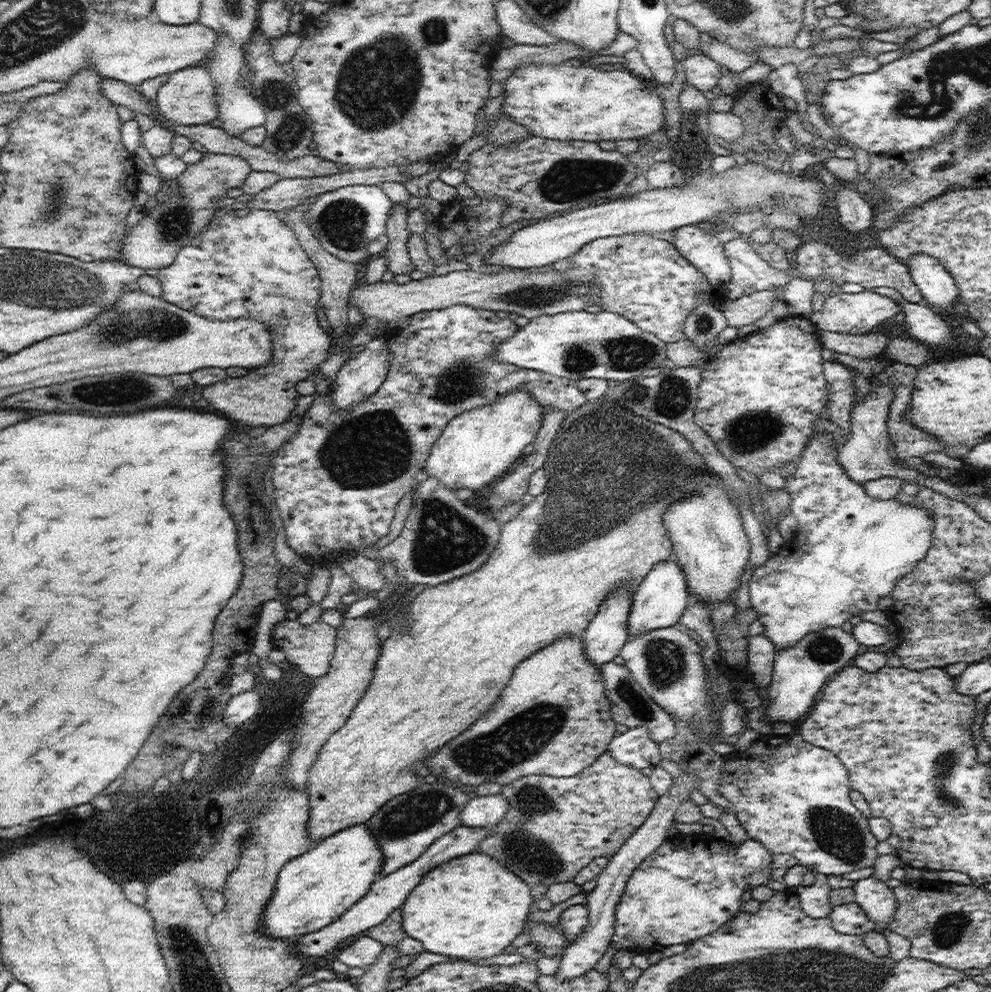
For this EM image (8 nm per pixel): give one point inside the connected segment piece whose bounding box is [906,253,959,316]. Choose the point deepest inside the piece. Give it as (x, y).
(938, 287)

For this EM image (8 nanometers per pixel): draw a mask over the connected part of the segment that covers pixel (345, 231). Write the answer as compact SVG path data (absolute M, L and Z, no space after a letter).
M380 185L342 186L315 197L305 217L329 254L354 264L366 263L368 245L385 233L393 205Z

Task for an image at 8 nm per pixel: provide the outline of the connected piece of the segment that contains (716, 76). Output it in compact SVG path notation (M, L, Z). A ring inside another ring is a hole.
M702 53L690 54L681 63L684 66L687 82L701 91L714 88L723 75L720 71L721 64L713 56L703 55Z

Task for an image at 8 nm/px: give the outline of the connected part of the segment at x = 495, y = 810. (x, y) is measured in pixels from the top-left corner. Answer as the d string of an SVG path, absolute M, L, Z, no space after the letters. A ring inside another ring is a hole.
M501 793L485 796L472 795L472 798L461 810L461 825L474 828L492 828L504 818L508 807L508 801Z

